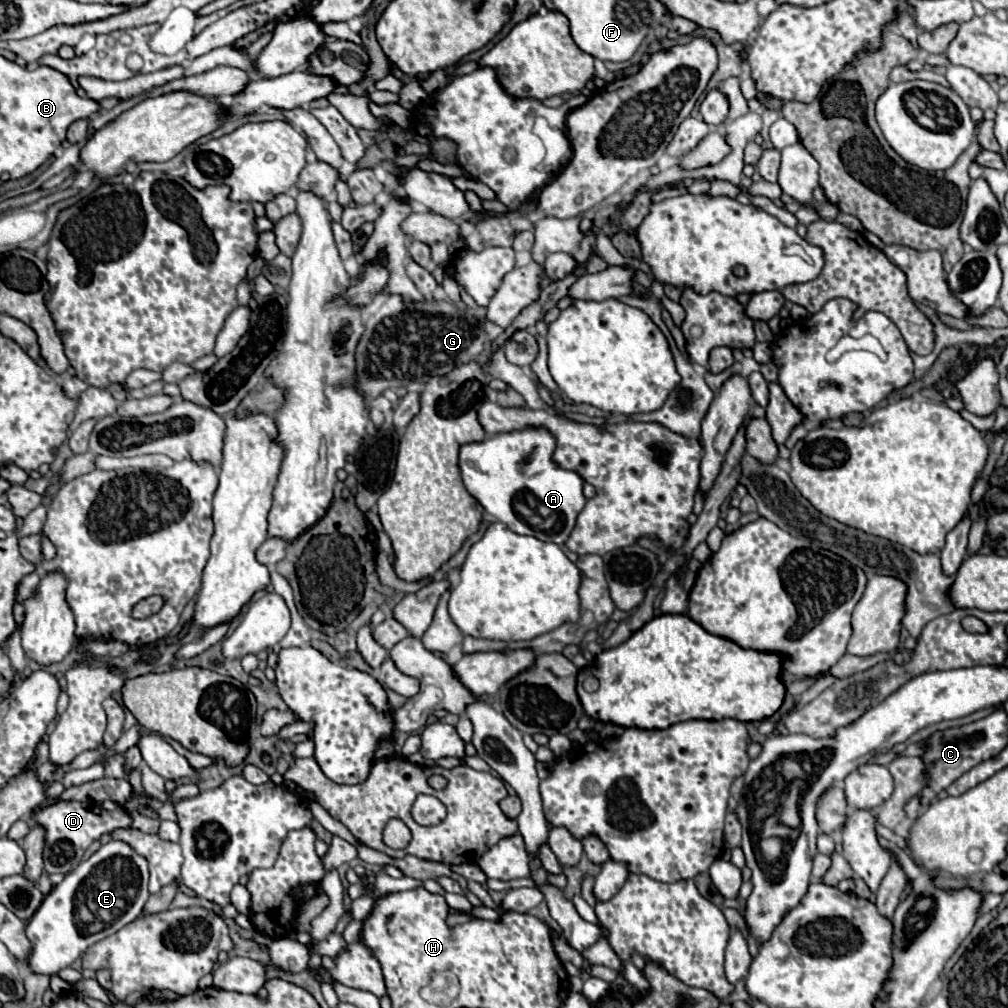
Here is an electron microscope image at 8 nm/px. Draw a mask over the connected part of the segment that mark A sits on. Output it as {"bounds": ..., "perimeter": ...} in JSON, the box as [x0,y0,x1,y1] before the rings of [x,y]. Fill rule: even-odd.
{"bounds":[460,429,586,545],"perimeter":[[[526,429],[526,431],[512,431],[494,435],[480,443],[468,443],[460,449],[460,473],[468,493],[498,521],[506,523],[518,535],[530,535],[540,541],[550,541],[556,545],[564,545],[570,537],[576,517],[582,511],[586,499],[582,495],[584,479],[574,473],[560,469],[552,461],[554,451],[554,437],[546,429]]]}

